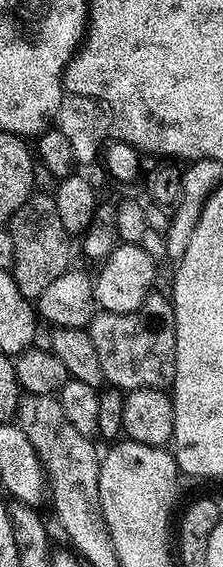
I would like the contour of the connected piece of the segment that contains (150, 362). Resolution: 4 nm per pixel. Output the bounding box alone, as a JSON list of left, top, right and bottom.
[87,291,179,391]

